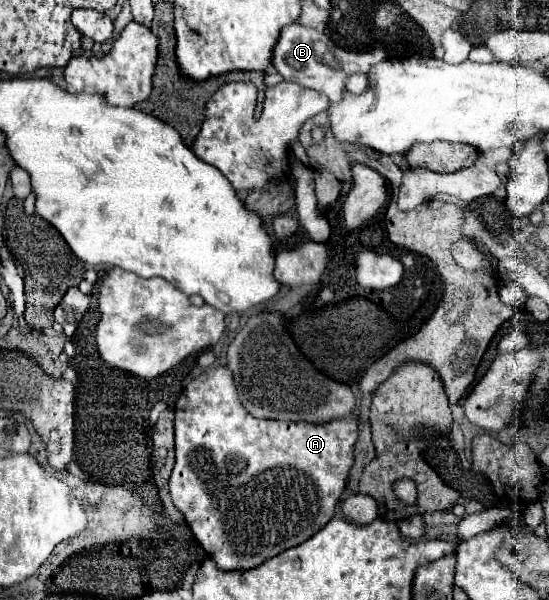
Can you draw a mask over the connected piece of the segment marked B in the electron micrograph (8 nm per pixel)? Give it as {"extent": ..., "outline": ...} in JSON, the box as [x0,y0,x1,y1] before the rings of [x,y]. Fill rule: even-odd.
{"extent":[273,24,385,102],"outline":[[[289,24],[283,28],[281,38],[273,52],[273,66],[275,70],[291,82],[299,82],[305,88],[317,90],[325,94],[331,102],[339,102],[345,94],[345,80],[351,74],[357,72],[369,72],[375,64],[385,60],[383,50],[371,50],[371,52],[347,52],[339,48],[331,38],[319,30],[301,26],[301,24]]]}

